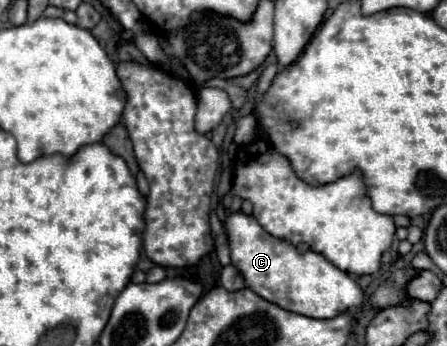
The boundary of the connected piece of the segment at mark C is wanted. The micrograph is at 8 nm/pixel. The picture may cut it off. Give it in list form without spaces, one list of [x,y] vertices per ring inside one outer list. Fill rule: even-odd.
[[[239,211],[230,214],[225,221],[231,263],[239,269],[245,285],[259,297],[305,317],[331,319],[339,313],[349,313],[353,319],[359,317],[363,307],[361,287],[323,255],[315,251],[299,253],[291,243],[271,237],[261,229],[255,217]]]

